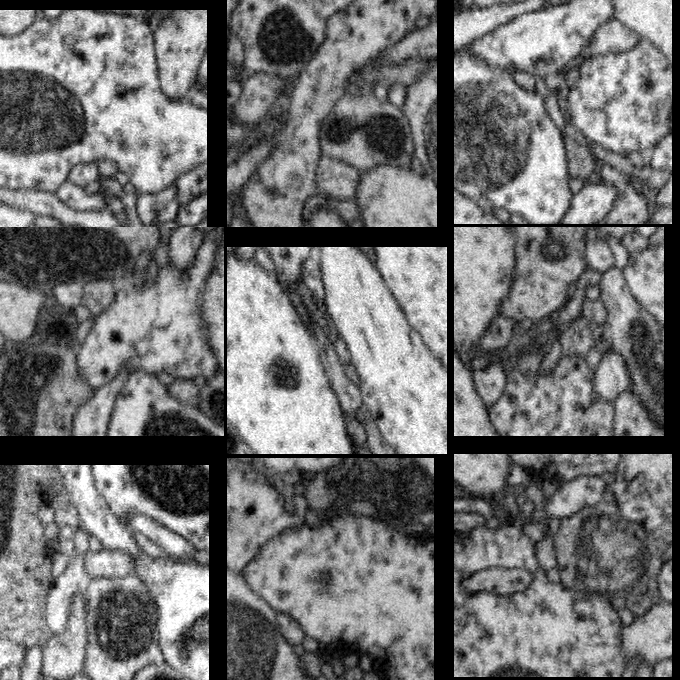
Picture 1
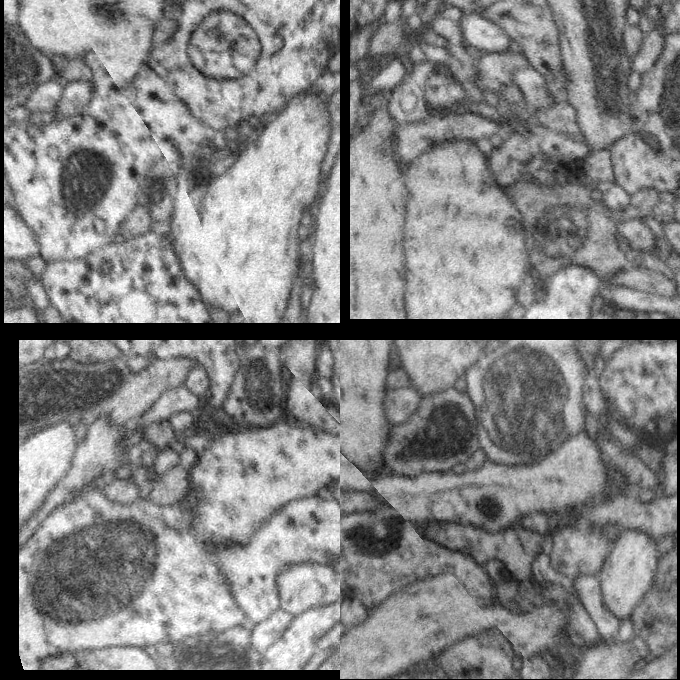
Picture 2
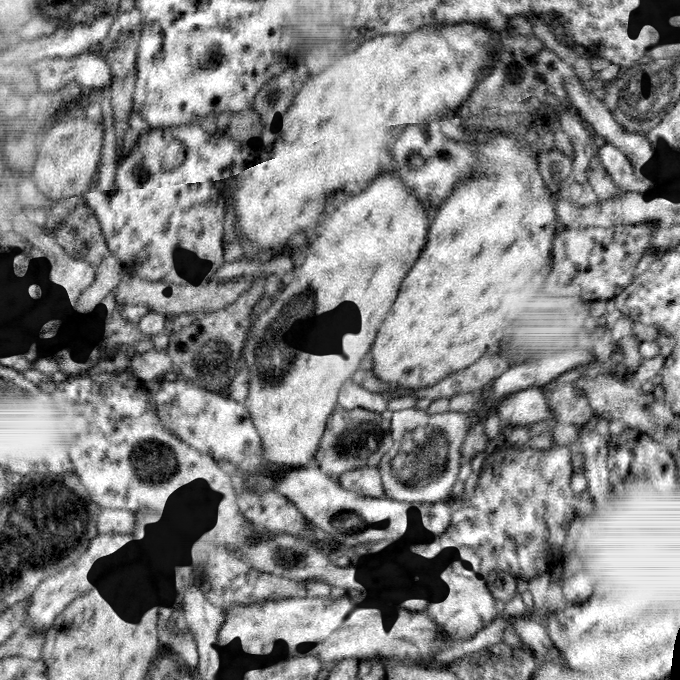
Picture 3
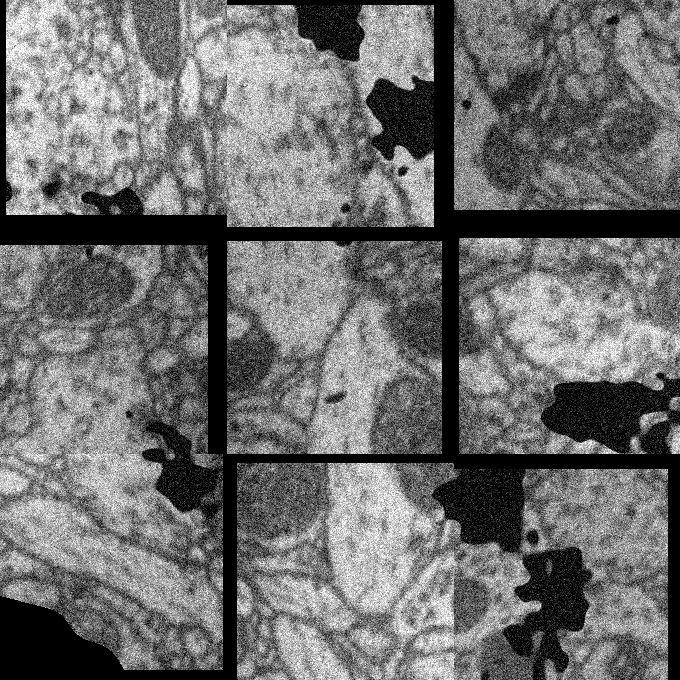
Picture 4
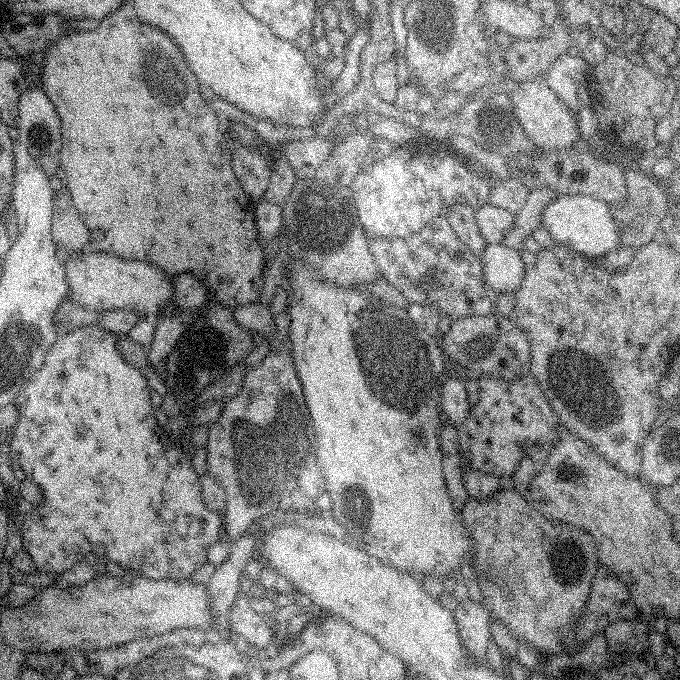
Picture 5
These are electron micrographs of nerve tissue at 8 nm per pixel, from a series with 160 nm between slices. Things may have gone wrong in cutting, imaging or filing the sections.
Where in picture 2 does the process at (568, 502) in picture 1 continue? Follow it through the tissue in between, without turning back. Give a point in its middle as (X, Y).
(480, 33)

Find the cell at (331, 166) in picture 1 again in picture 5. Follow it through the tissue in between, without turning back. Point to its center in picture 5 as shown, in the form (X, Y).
(256, 318)

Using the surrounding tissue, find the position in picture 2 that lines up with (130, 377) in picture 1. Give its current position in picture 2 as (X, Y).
(77, 263)

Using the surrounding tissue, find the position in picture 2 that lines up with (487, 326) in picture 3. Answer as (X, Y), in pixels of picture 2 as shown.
(508, 240)

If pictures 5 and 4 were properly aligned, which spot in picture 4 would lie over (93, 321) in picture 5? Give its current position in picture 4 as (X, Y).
(164, 297)

